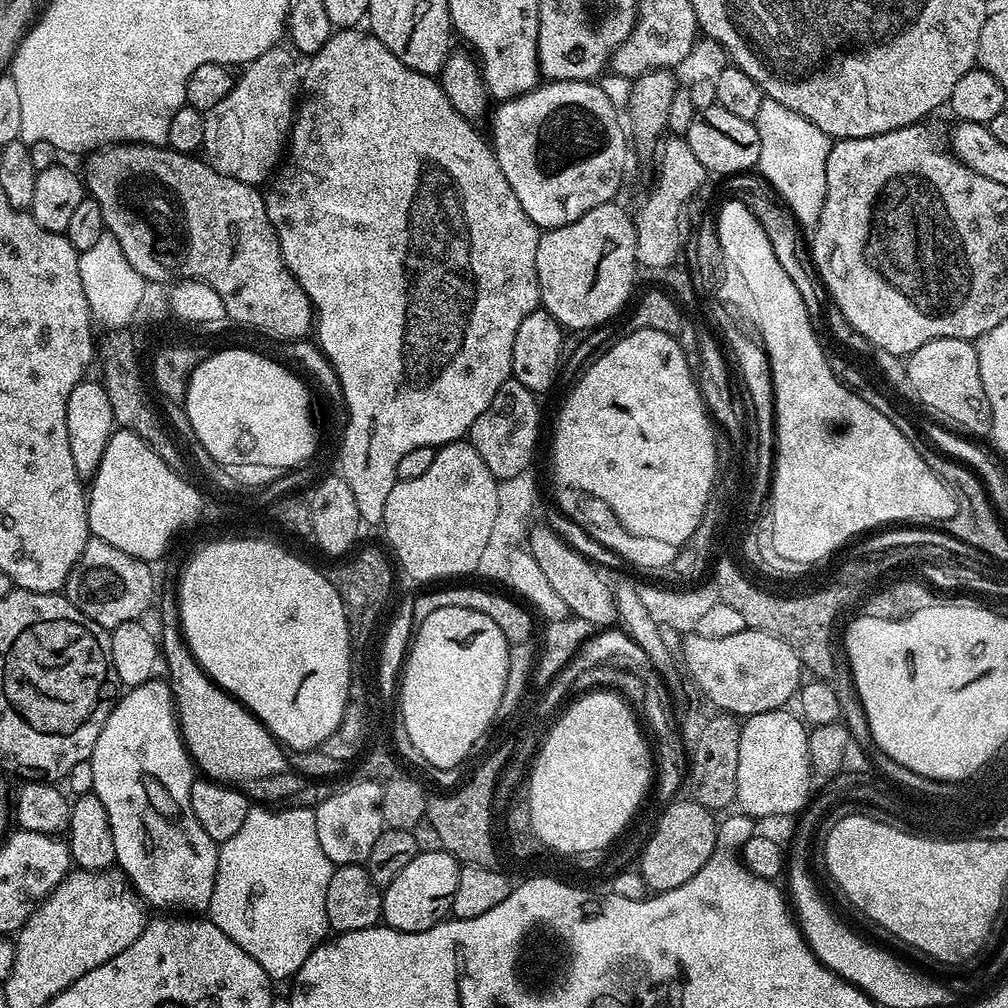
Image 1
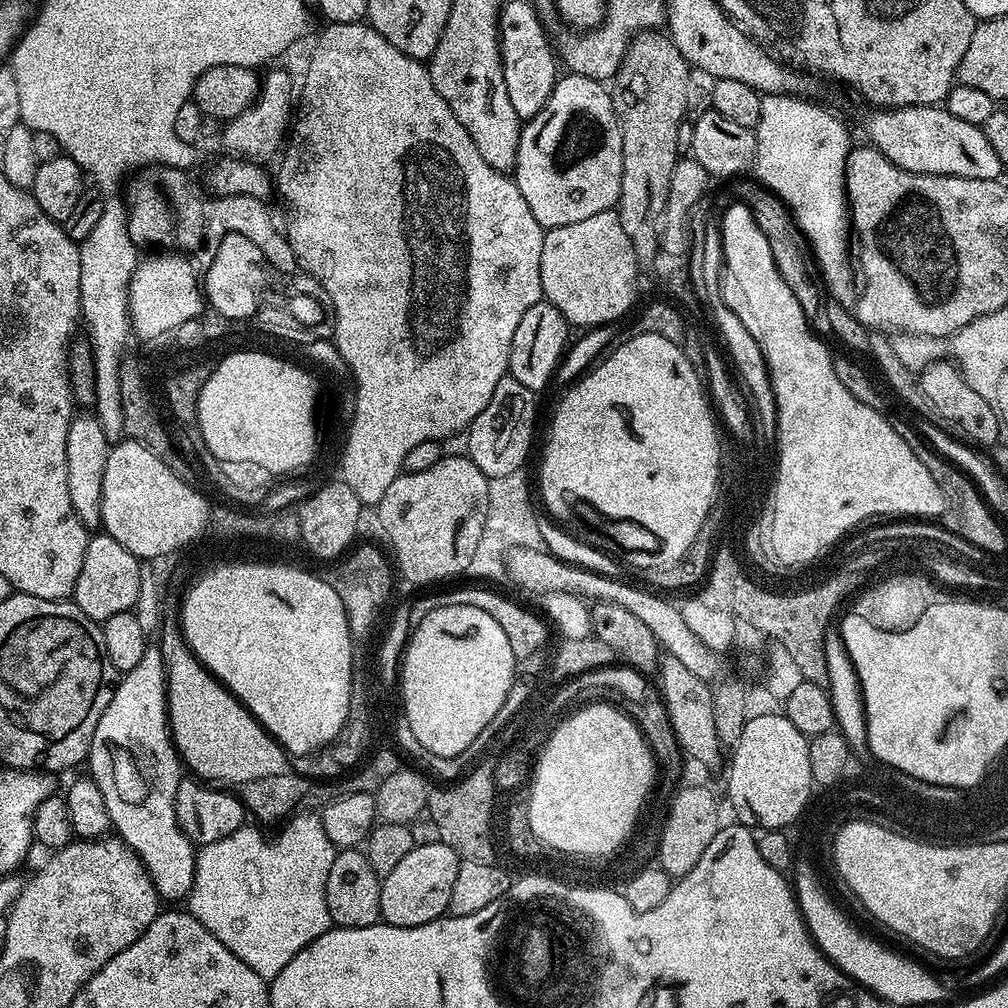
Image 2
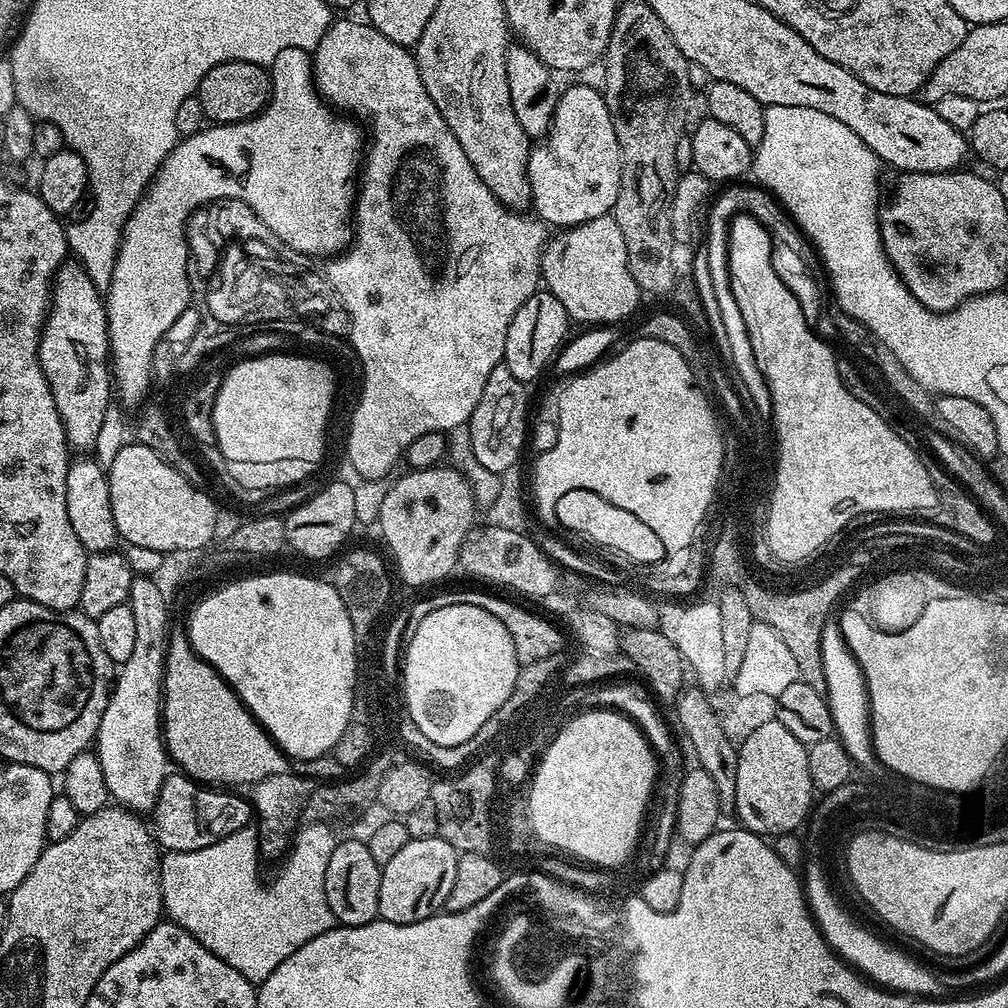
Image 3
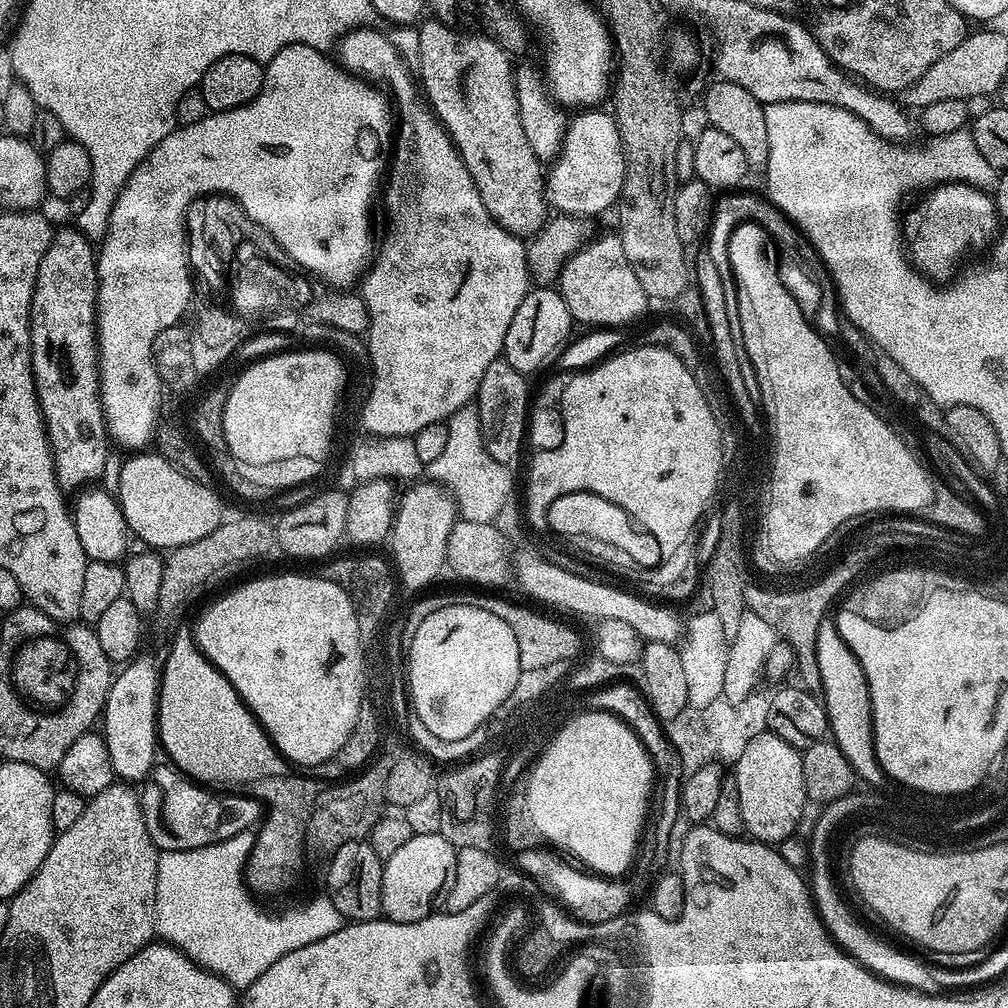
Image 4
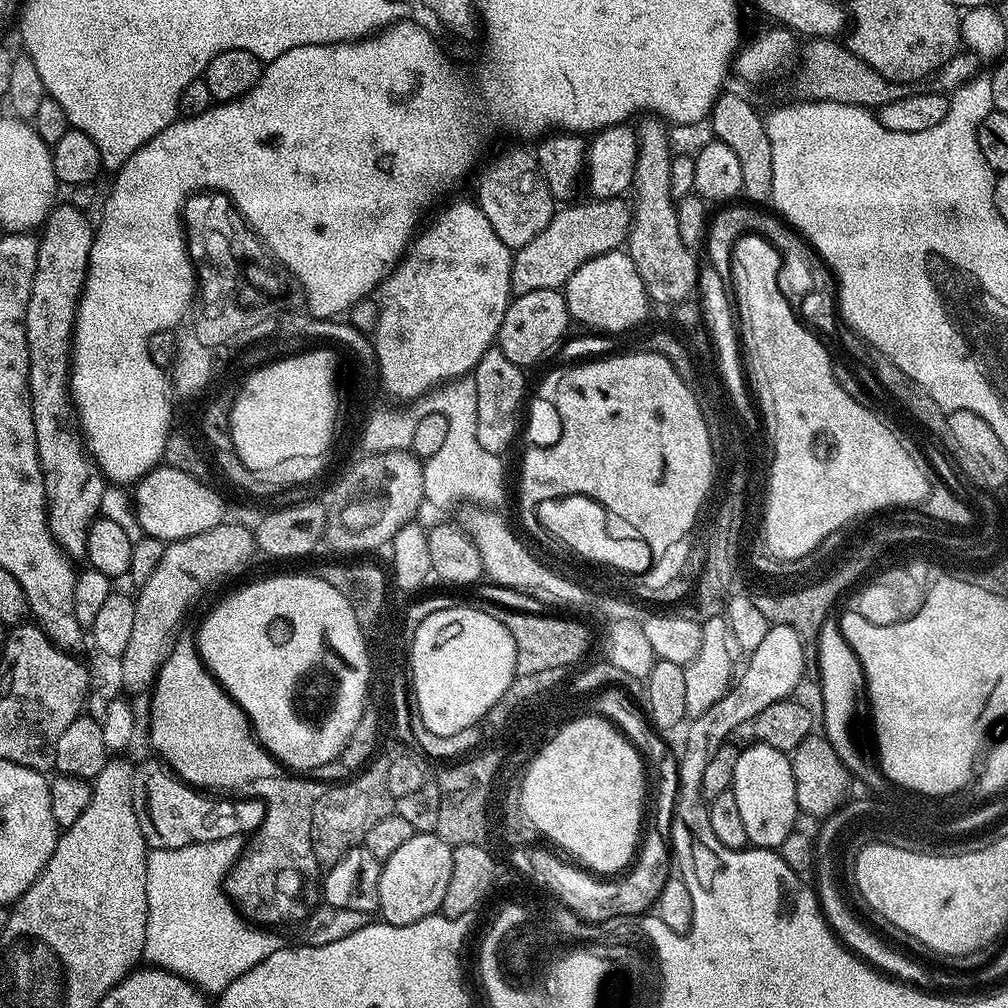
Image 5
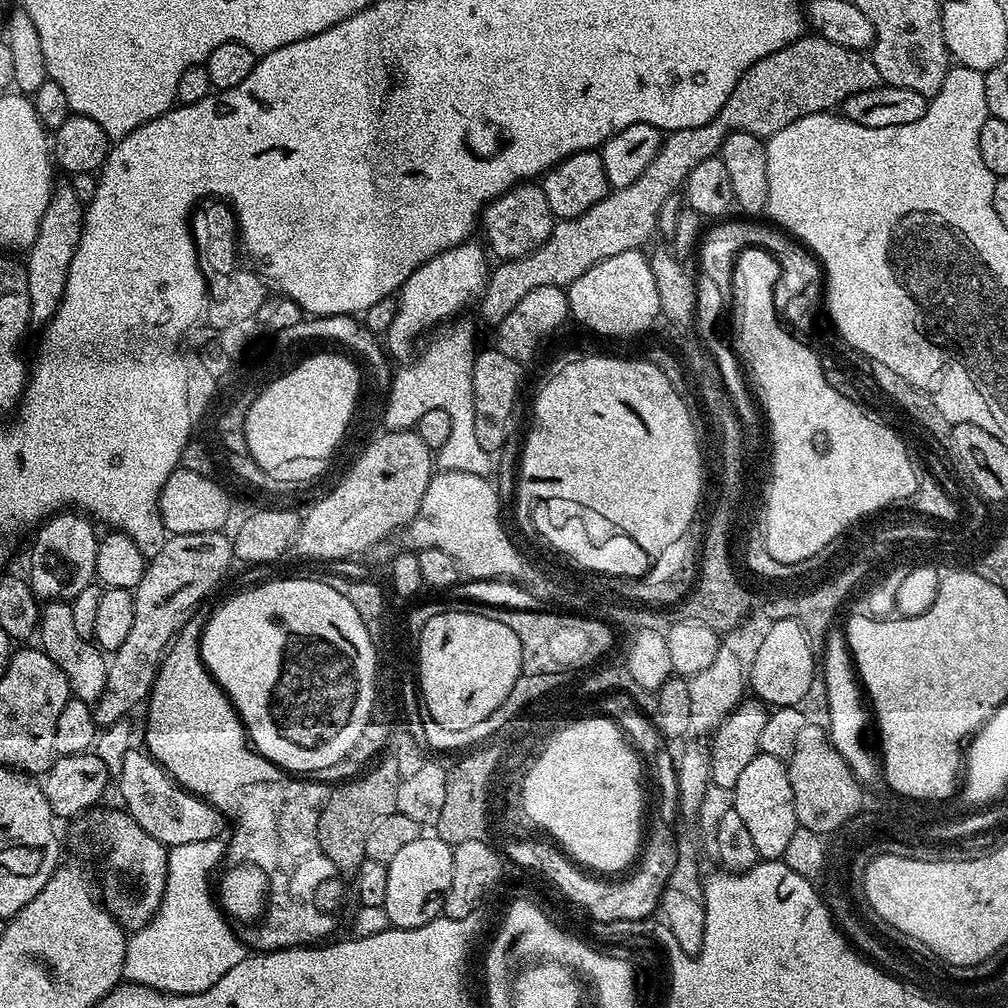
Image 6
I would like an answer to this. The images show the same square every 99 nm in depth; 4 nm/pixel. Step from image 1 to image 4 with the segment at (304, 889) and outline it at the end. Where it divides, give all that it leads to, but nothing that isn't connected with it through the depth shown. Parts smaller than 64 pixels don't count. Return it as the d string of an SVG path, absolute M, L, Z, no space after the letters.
M249 830L234 834L234 838L202 846L198 850L160 852L156 871L155 935L163 943L183 952L198 967L220 976L233 990L249 988L254 981L262 978L262 974L266 974L266 970L270 970L270 966L274 966L274 962L278 962L278 958L294 950L302 950L302 946L310 946L310 942L330 938L330 934L343 928L346 923L344 916L324 894L301 908L292 908L289 912L282 913L281 916L260 912L253 893L248 891L244 883L244 865L248 863L248 855L252 853L255 841L256 832Z

